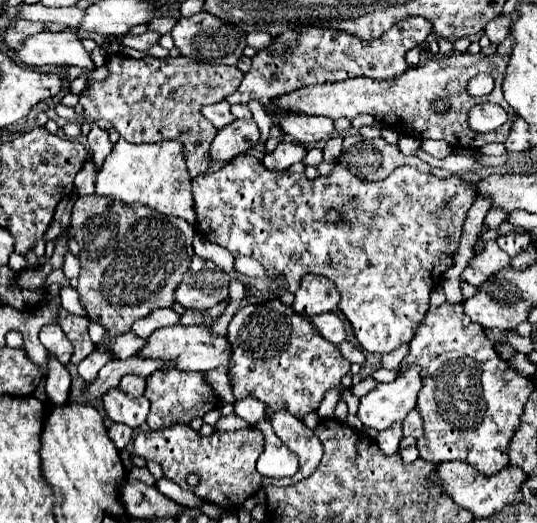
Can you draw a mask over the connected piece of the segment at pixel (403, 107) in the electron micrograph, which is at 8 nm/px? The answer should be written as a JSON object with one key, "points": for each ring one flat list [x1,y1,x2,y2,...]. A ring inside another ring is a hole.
{"points":[[450,54,450,56,436,56,436,58,428,58,422,66,416,68,408,68,400,78,392,78,392,80,372,80,372,78,348,78,342,82,326,82,326,84,314,84,314,86,306,86,300,90,294,90,292,94,284,94,280,96,274,104,282,110,286,108,294,108,298,112,304,114,324,114,332,120,336,118,354,118,358,114,370,114,374,116,378,122,384,122,388,126,394,126,396,132,402,132,404,136,414,136,418,140,446,140,450,146,462,146,462,148,470,148,470,150,478,150,488,142,506,142,510,128,514,124,514,120,508,120,502,128,488,132,488,134,474,134,468,128,468,110,474,104,482,104,482,102,494,102,500,104,510,118,514,118,512,108,506,104,504,96,502,96,502,78,504,78,504,68,506,68,506,58,498,56,498,54],[478,72,486,72,494,78,496,88,484,96,484,98,474,98,468,94,466,84,472,76,476,76],[436,98,446,98,450,102,450,112,440,116,440,114,430,114,430,104]]}

